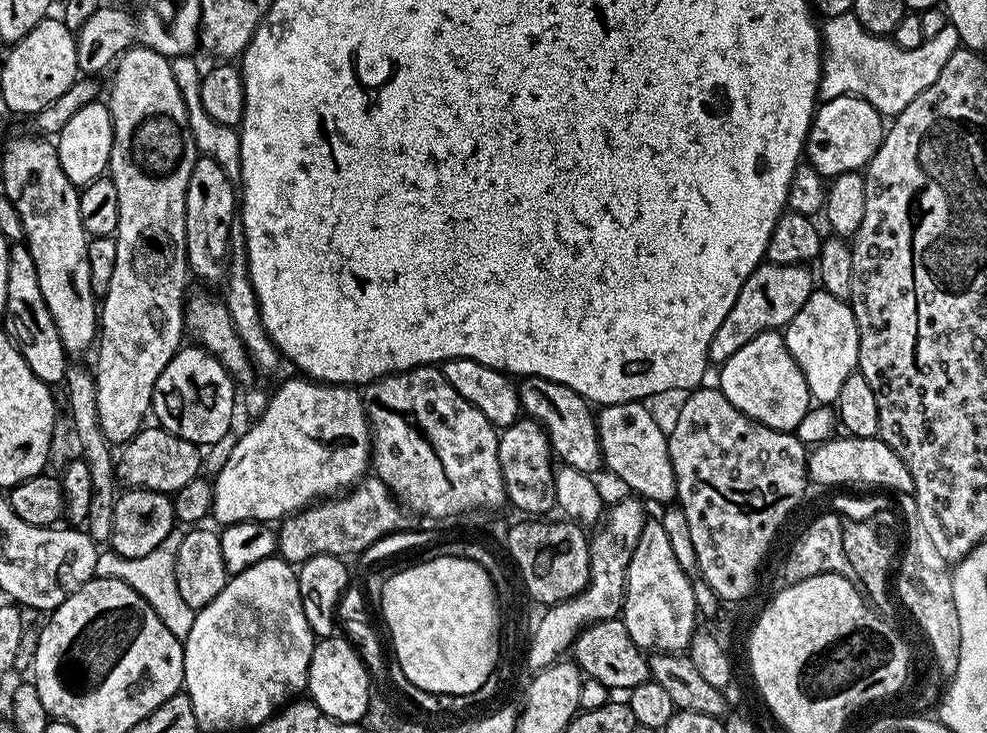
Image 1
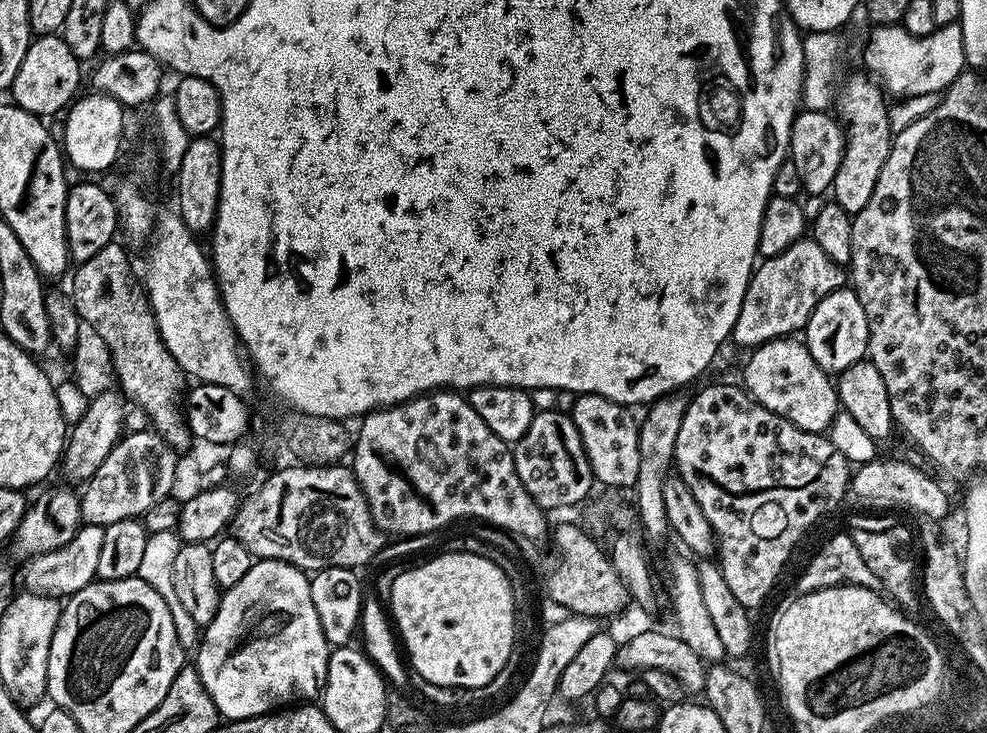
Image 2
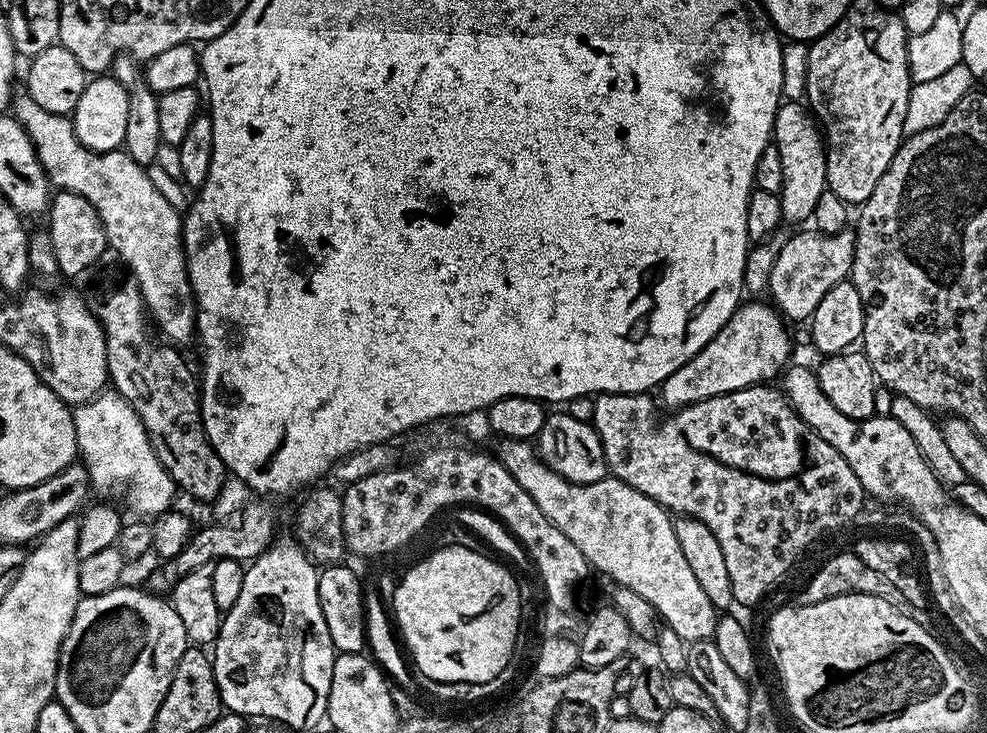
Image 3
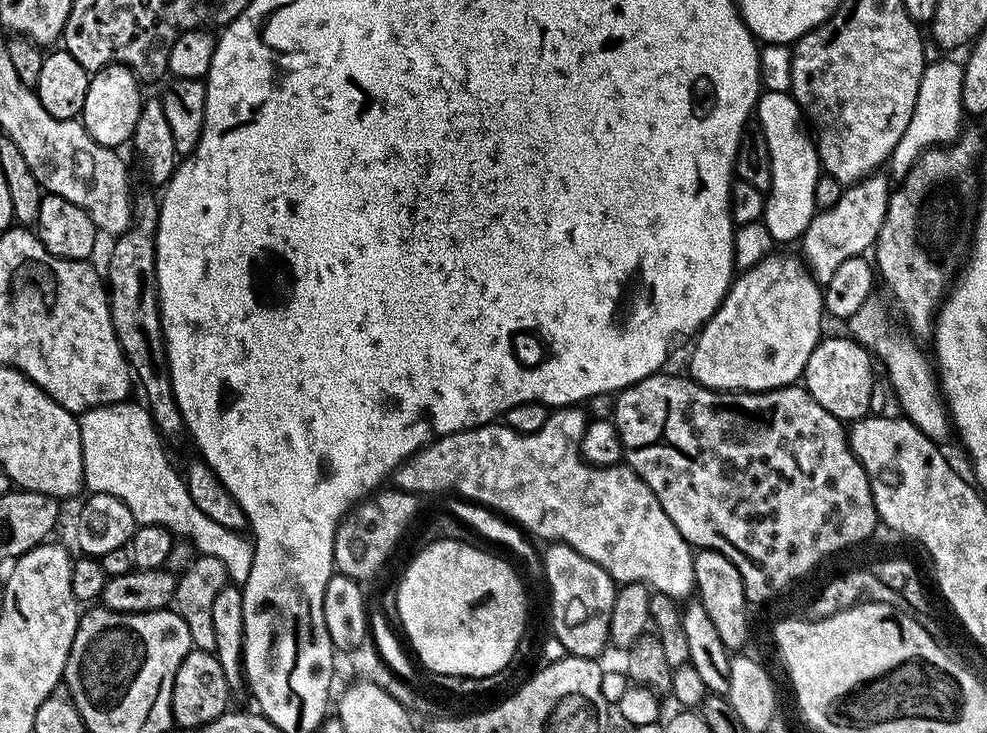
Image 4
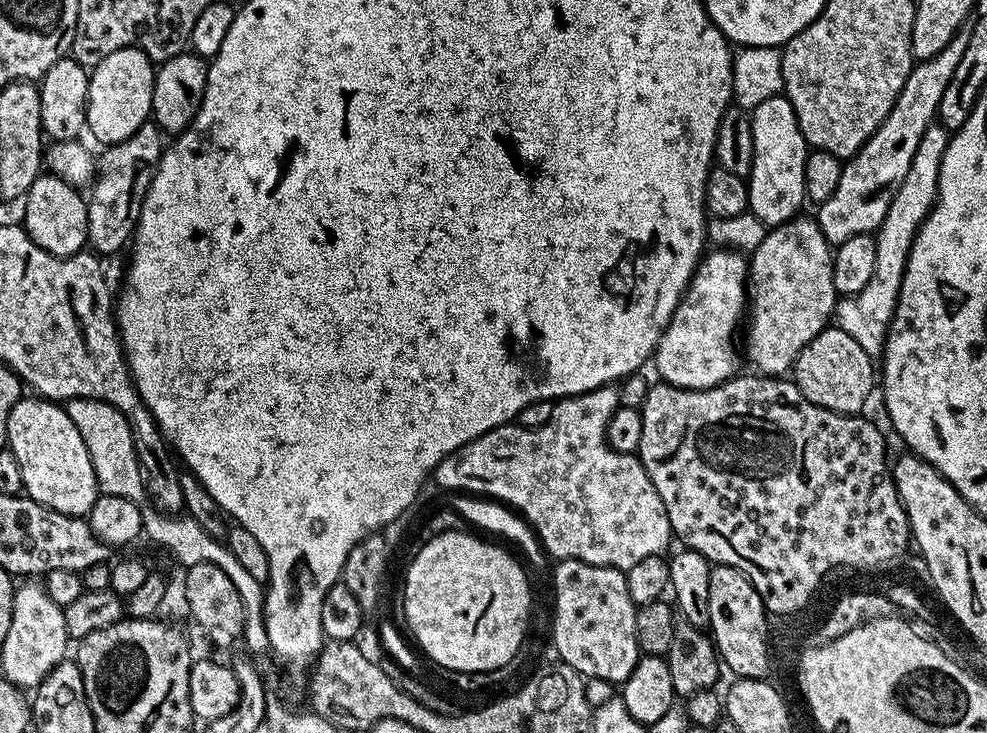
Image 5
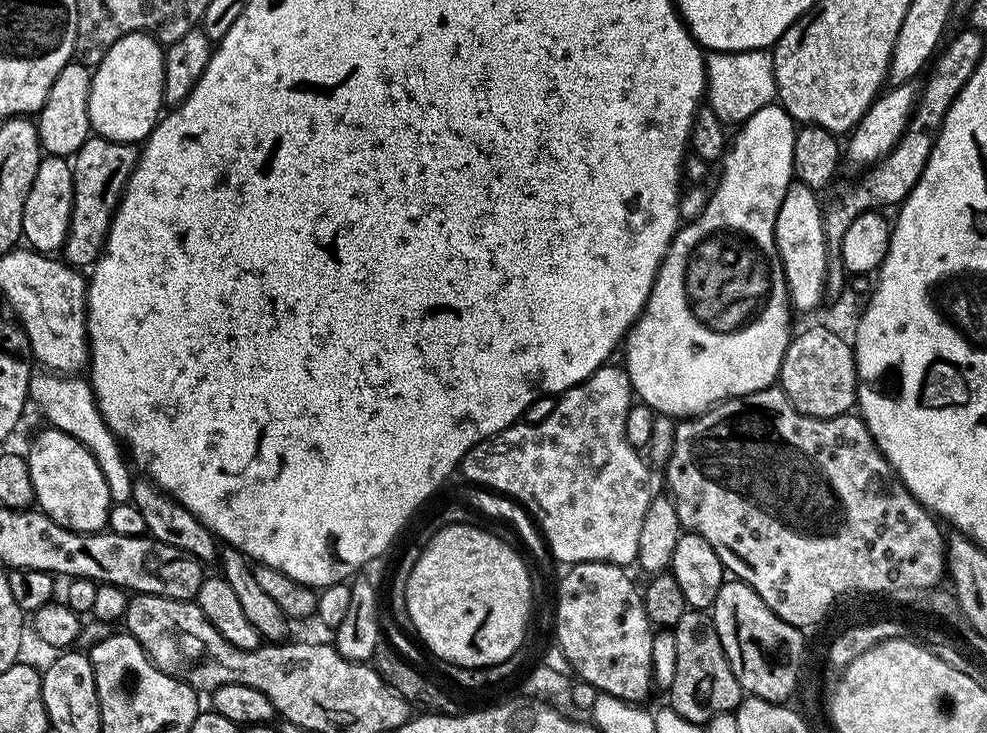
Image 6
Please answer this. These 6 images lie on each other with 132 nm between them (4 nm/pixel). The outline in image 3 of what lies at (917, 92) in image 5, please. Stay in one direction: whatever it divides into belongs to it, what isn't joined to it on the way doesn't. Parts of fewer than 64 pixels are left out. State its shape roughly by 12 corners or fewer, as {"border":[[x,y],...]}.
{"border":[[809,228],[788,238],[769,293],[809,321],[851,275],[855,233]]}

